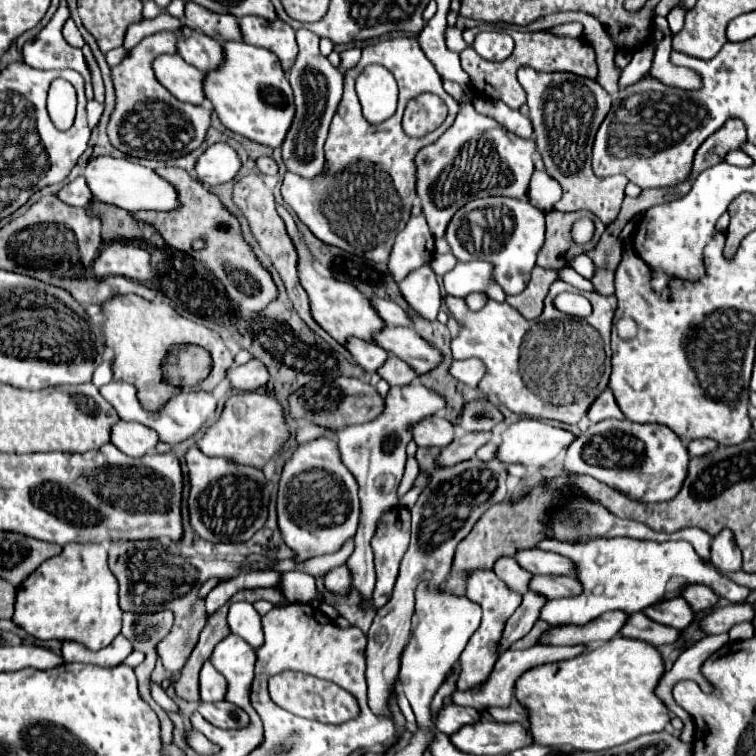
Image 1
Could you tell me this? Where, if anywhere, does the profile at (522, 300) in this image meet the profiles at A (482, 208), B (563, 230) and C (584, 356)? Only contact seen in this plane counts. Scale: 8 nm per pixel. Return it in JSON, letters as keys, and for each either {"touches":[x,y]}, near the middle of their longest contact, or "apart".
{"A":{"touches":[526,285]},"B":{"touches":[546,267]},"C":{"touches":[541,310]}}

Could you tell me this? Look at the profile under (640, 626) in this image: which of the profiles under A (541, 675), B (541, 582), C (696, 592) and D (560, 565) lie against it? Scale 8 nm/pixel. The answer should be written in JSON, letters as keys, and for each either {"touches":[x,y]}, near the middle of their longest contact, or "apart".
{"A":{"touches":[637,639]},"B":"apart","C":"apart","D":"apart"}

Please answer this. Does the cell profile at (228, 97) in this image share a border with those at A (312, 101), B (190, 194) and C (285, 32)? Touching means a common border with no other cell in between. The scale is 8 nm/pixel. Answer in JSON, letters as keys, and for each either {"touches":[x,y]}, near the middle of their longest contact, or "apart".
{"A":{"touches":[294,109]},"B":"apart","C":{"touches":[268,50]}}

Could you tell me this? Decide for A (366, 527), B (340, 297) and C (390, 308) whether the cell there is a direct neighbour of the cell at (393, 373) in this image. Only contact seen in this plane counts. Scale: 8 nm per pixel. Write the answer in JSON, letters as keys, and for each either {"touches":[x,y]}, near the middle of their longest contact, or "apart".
{"A":{"touches":[402,385]},"B":"apart","C":"apart"}

